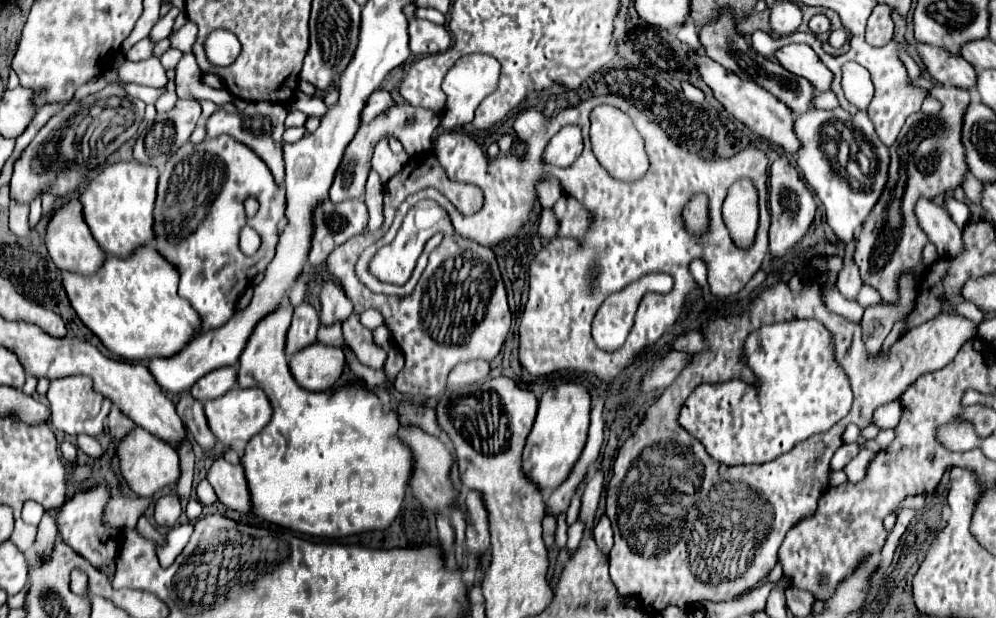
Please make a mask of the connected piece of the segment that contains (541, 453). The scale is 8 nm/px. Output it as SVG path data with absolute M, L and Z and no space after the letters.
M563 381L559 385L549 387L543 393L535 425L527 437L523 453L523 469L527 477L535 481L539 487L557 487L567 479L569 469L579 459L587 441L589 411L591 411L591 395L579 383Z

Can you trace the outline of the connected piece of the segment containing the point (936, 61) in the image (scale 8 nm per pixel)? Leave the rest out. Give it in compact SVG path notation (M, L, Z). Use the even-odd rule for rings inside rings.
M917 43L917 55L925 65L929 77L941 85L953 85L961 89L975 87L977 71L961 55L953 55L941 47Z

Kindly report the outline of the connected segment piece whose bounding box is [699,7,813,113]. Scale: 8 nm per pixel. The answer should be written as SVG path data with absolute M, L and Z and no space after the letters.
M721 7L719 15L709 21L707 25L699 27L699 41L701 47L705 49L705 53L721 63L725 69L733 71L737 77L741 77L743 81L755 81L759 87L767 89L771 95L775 95L779 101L785 101L785 105L795 111L795 113L805 113L811 109L811 99L813 99L813 87L807 79L797 77L793 73L789 73L787 69L783 69L777 61L759 55L755 49L751 49L751 45L747 43L747 39L737 31L737 19L731 7Z

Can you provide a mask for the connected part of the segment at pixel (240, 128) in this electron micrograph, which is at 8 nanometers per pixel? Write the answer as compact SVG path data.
M249 103L245 111L241 113L225 113L215 111L207 121L207 133L209 137L219 137L221 133L227 133L247 145L251 151L257 153L265 161L265 165L271 169L275 183L281 187L285 181L285 159L283 159L283 133L285 133L285 117L287 109L283 105L265 105L265 103Z

